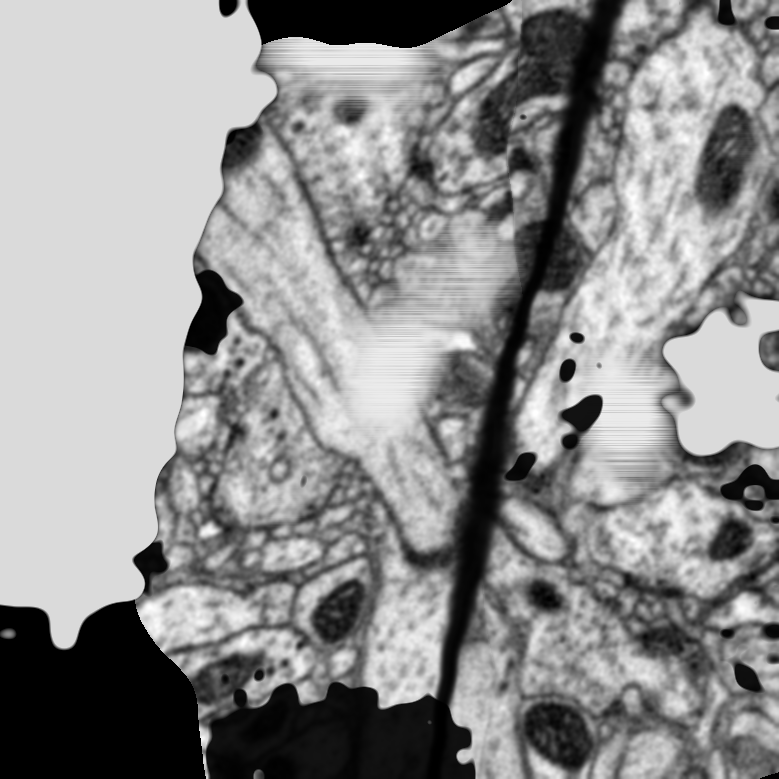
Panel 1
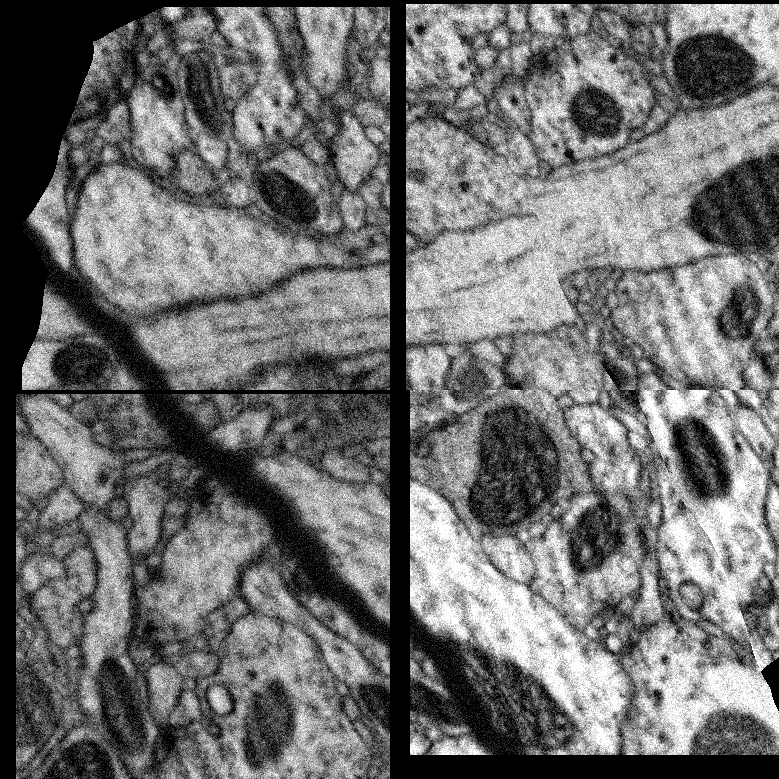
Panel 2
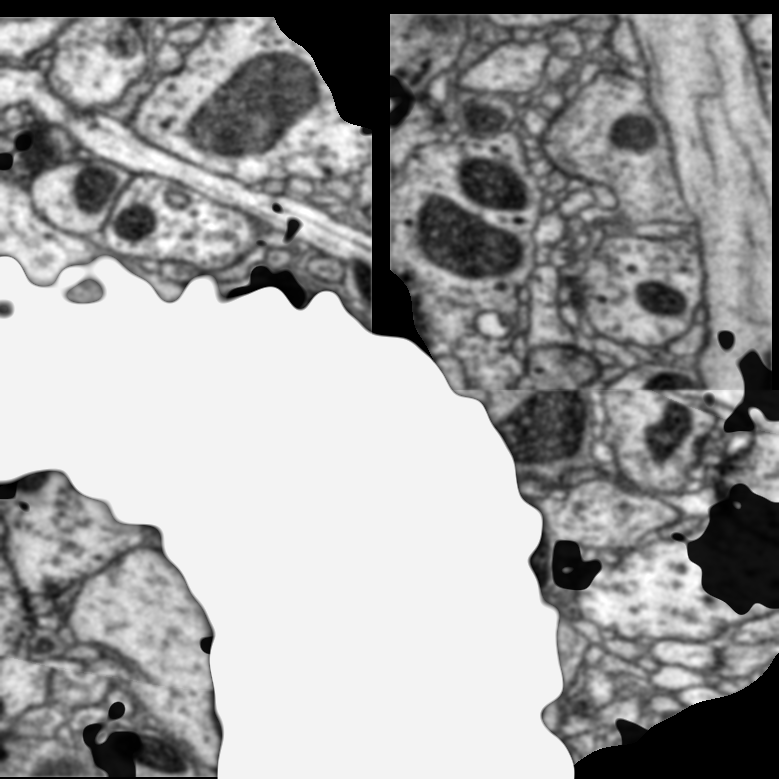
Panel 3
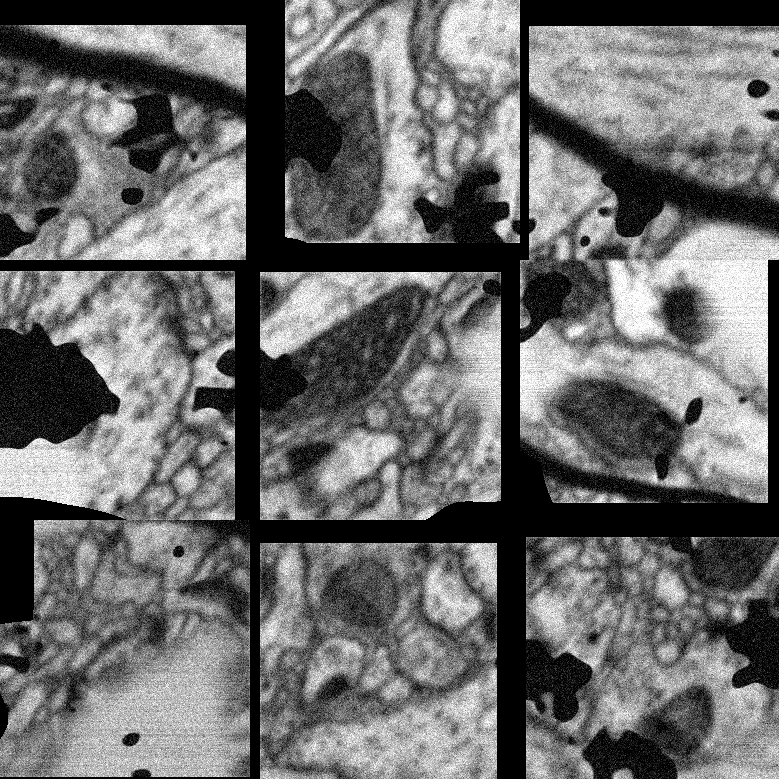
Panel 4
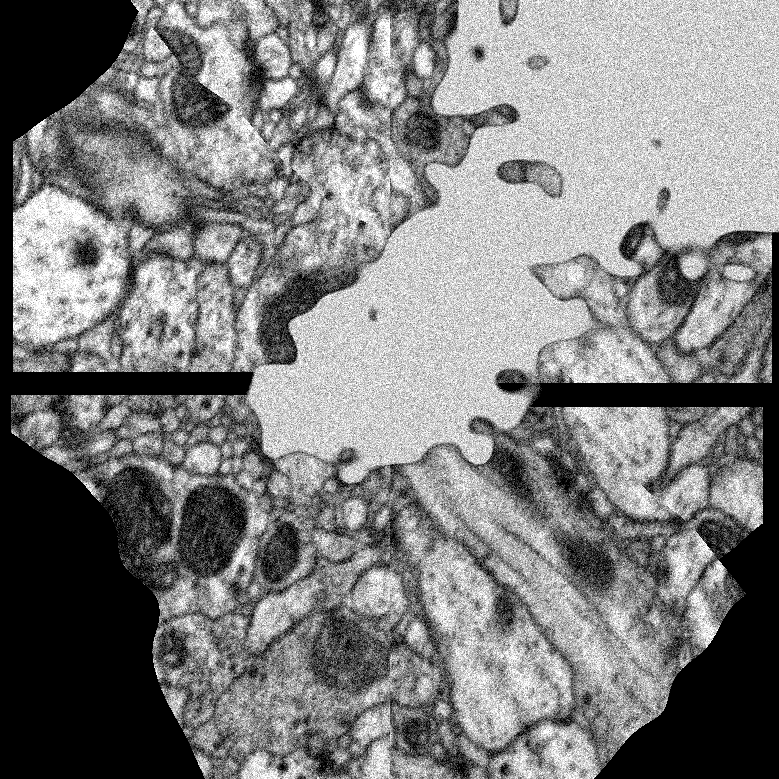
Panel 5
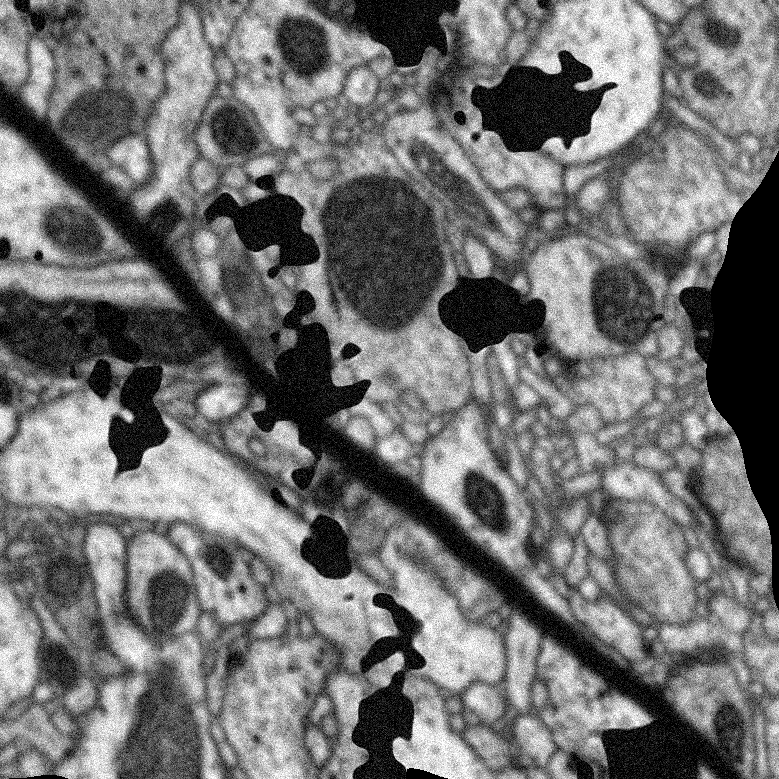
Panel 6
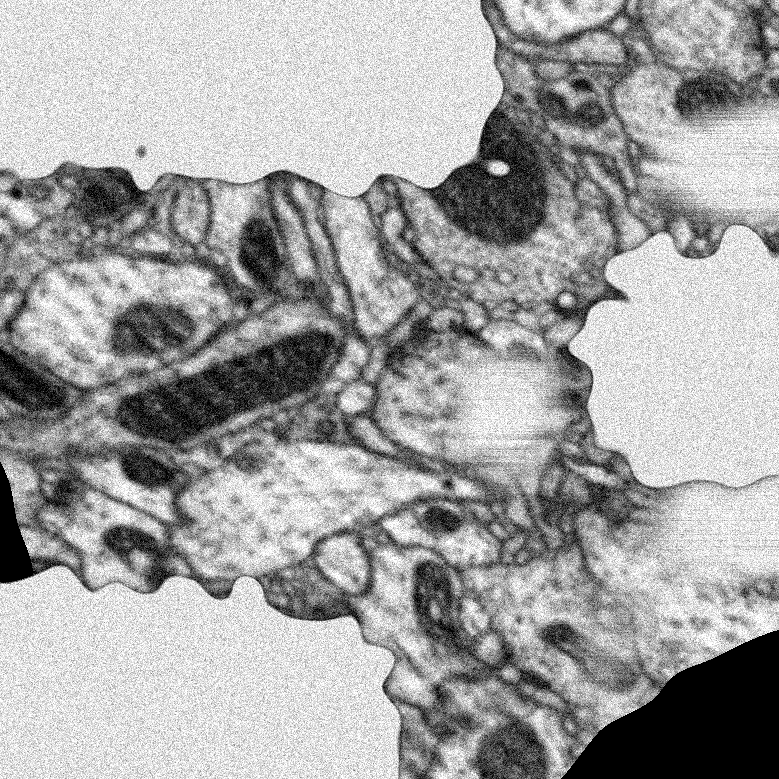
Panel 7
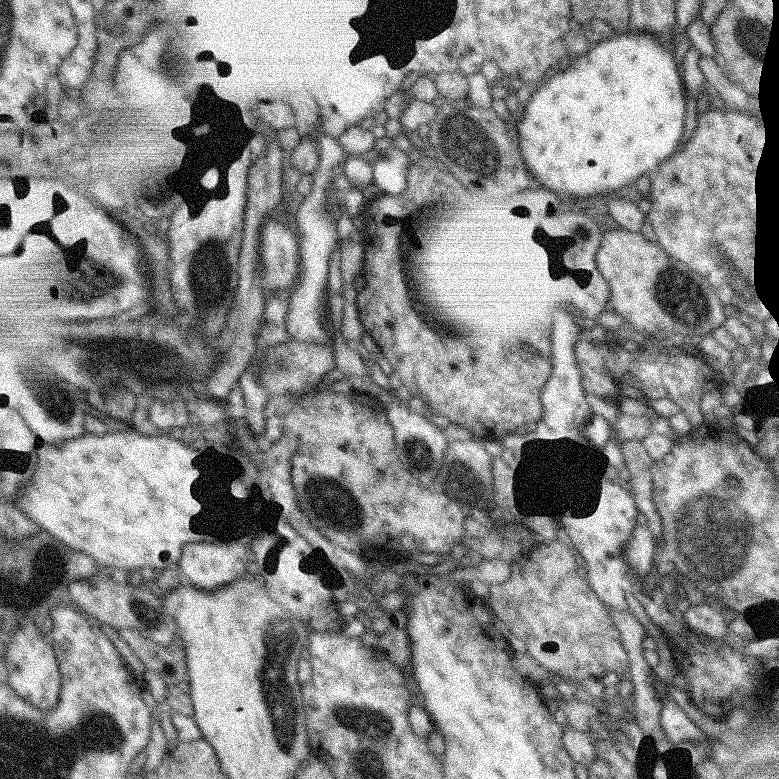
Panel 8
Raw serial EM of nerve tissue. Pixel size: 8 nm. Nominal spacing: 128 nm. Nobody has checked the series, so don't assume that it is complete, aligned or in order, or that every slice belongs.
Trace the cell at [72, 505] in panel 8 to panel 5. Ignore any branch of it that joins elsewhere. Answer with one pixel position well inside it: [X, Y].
[607, 418]

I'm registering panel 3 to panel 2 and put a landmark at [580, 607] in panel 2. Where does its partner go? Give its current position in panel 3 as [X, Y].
[692, 430]

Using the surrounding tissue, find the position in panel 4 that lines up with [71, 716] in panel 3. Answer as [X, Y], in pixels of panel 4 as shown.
[400, 639]

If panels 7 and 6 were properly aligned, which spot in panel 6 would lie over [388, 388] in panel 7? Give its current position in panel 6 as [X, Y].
[238, 402]

